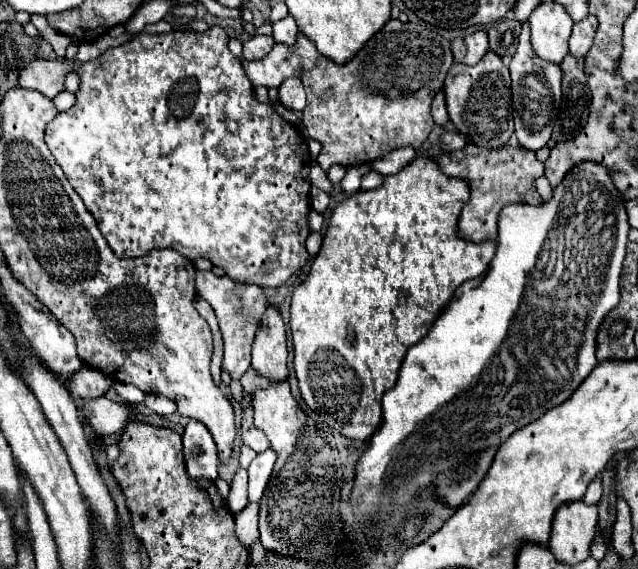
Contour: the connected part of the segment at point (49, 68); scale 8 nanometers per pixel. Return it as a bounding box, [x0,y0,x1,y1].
[19,59,73,99]

